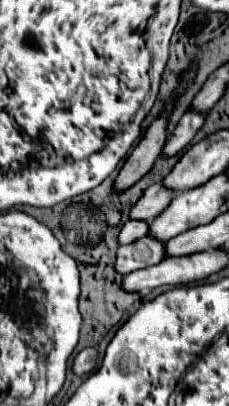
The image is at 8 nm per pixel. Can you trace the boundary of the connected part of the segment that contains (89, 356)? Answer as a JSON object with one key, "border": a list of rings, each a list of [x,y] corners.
{"border":[[[87,347],[83,349],[75,361],[73,361],[73,371],[75,375],[85,375],[85,373],[91,373],[97,365],[97,359],[99,359],[99,351],[95,347]]]}

